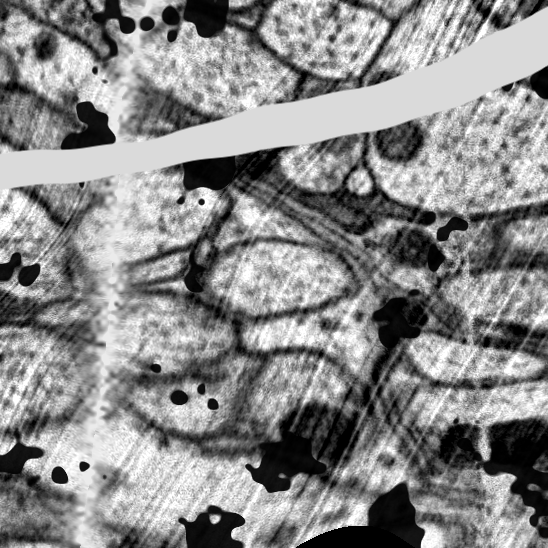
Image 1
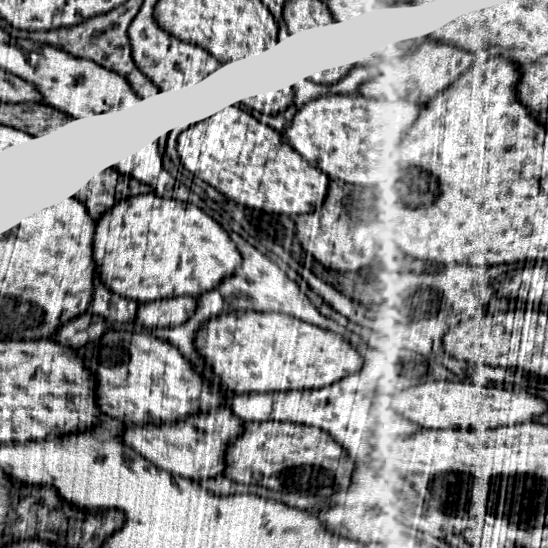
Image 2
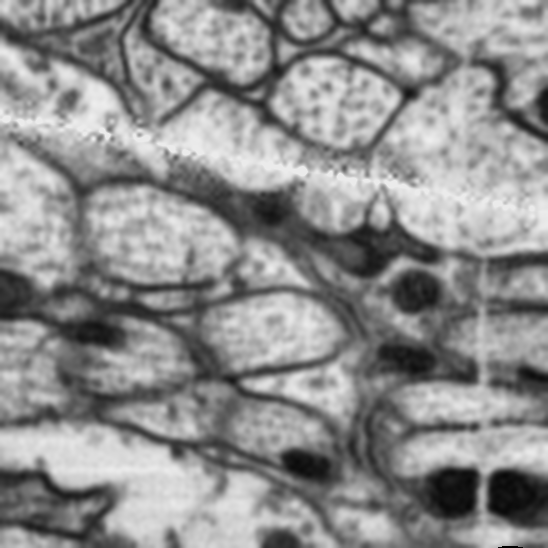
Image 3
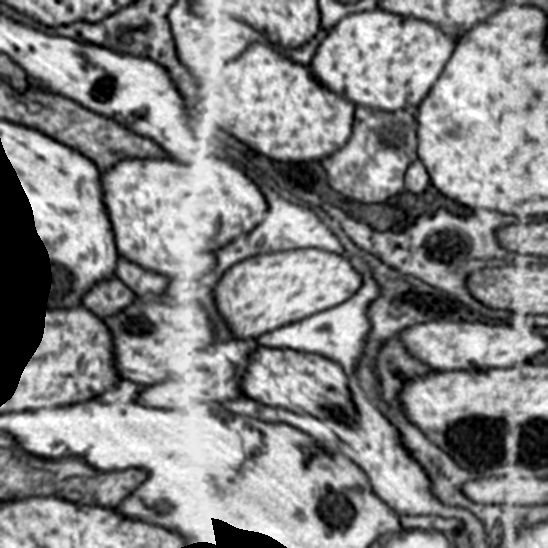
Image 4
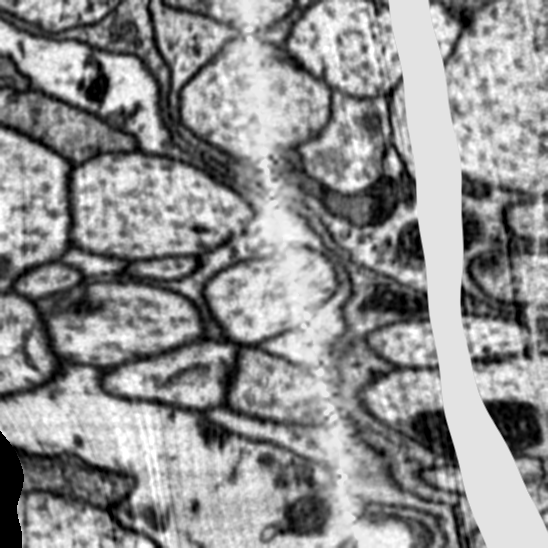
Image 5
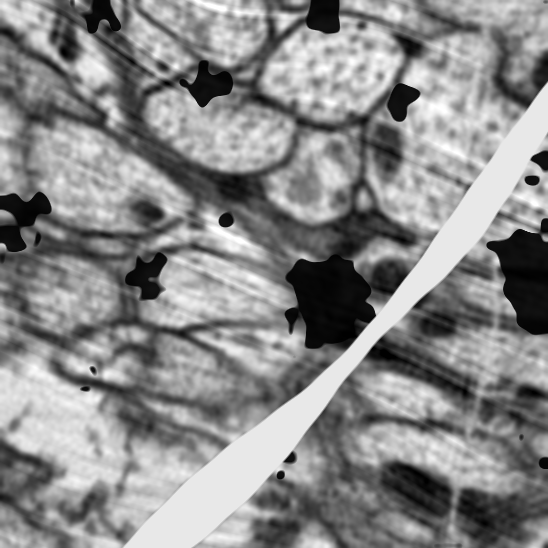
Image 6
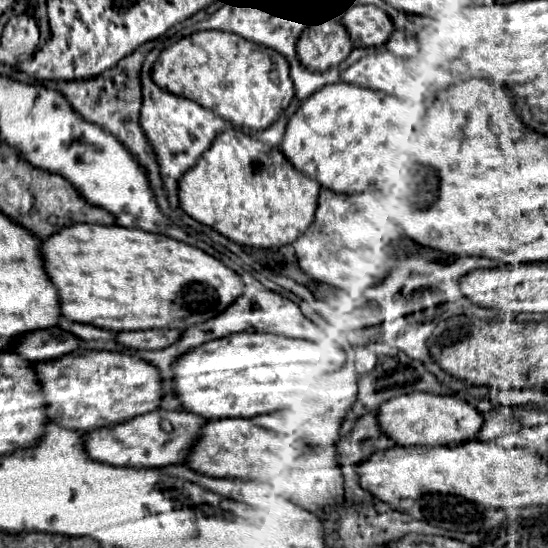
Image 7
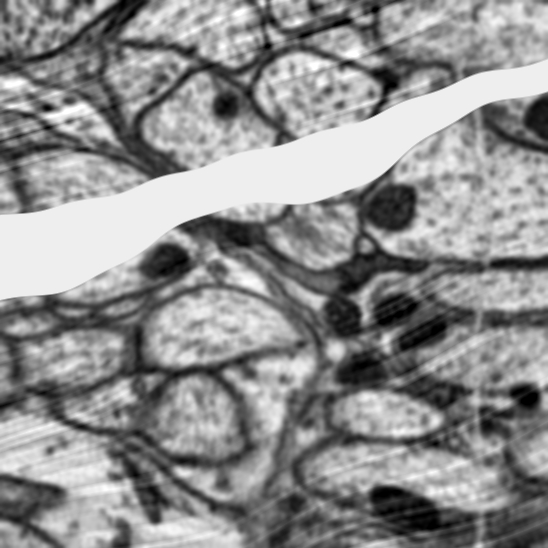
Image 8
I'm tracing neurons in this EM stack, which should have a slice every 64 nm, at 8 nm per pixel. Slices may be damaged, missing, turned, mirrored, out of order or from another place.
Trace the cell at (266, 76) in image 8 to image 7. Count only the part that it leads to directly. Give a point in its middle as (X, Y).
(353, 139)

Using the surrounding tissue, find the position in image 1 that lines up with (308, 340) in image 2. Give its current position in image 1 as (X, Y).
(293, 259)

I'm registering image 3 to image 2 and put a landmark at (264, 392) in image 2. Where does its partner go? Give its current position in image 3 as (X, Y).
(271, 368)

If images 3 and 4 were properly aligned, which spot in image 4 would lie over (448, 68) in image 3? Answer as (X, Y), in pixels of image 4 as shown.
(500, 10)

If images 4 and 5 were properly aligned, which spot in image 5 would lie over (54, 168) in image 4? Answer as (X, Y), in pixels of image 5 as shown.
(34, 166)

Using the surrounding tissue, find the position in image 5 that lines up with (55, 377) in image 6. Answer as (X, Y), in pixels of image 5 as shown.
(97, 397)

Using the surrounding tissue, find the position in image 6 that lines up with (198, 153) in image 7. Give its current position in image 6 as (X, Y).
(162, 79)

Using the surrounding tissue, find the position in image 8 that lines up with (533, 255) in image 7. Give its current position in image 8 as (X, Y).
(505, 255)

